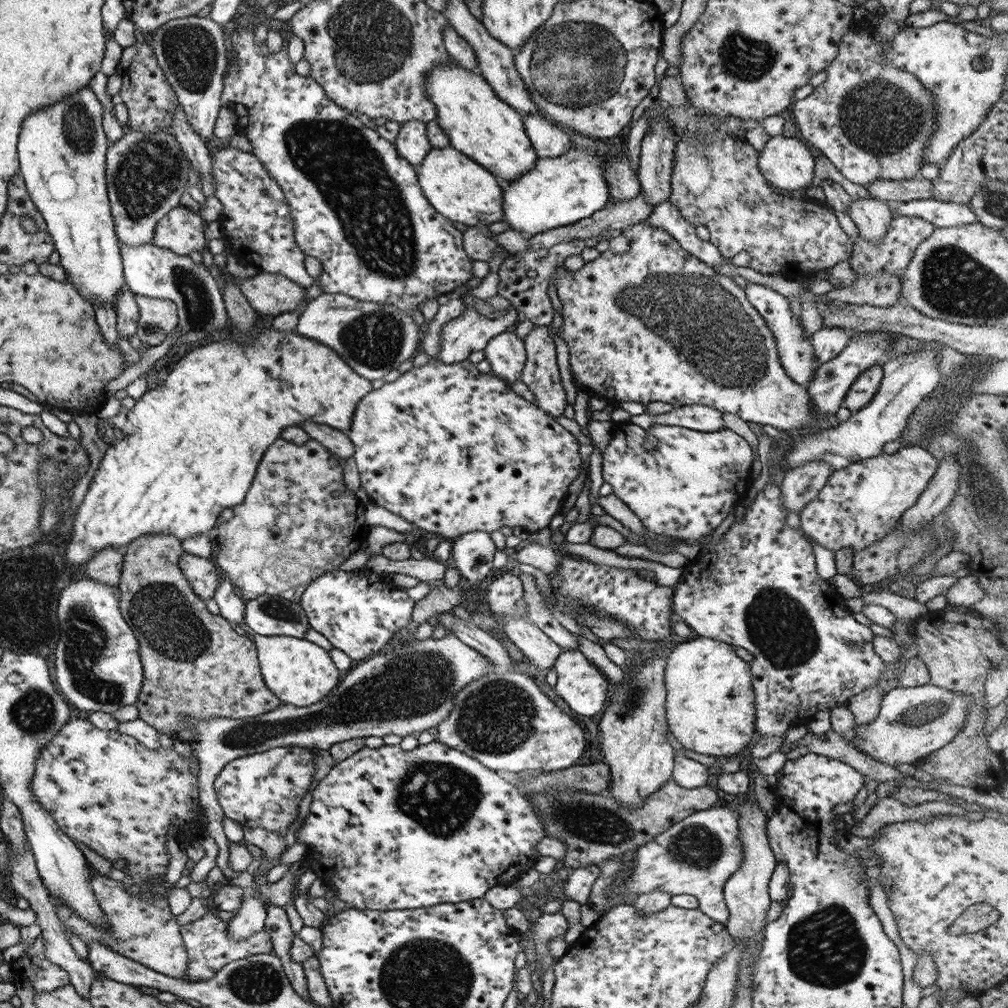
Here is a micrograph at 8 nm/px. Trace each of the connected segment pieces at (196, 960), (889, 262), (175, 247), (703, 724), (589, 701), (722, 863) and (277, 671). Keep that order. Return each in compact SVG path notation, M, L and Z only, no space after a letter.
M211 908L205 915L195 921L179 927L181 940L188 958L185 979L189 982L209 980L223 965L251 955L269 955L272 952L269 935L263 930L254 932L249 938L231 940L226 934L228 924L213 915Z
M916 216L892 217L885 234L882 236L883 238L881 238L877 244L871 244L871 242L863 240L863 238L861 238L862 236L859 234L856 236L857 240L855 240L855 244L852 244L852 254L847 260L849 266L856 276L878 273L899 276L913 257L915 248L934 231L934 228L935 226Z
M182 203L157 221L151 245L181 256L193 251L201 254L206 249L203 232L204 226L198 212Z
M707 637L685 640L673 648L665 663L664 683L665 726L668 734L674 736L681 746L691 752L705 756L729 756L744 754L753 741L754 729L754 694L751 686L750 667L747 661L733 654L728 643Z
M563 651L555 659L554 692L581 716L601 713L607 696L607 678L579 651Z
M709 807L692 812L672 824L653 840L636 848L631 872L625 885L621 885L617 891L610 892L610 895L640 895L651 891L665 891L671 896L691 895L697 899L697 909L724 926L728 910L724 903L722 888L726 879L737 871L742 863L742 844L738 837L739 815L729 808Z
M252 635L257 661L265 686L285 704L305 707L330 694L341 679L341 672L330 660L329 652L305 639L292 636Z

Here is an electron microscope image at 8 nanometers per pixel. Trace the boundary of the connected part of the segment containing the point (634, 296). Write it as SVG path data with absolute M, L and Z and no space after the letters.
M639 222L625 228L622 234L630 241L627 252L614 254L607 249L599 253L595 259L585 261L581 268L574 272L567 271L562 265L556 268L550 277L555 280L556 294L562 304L563 322L554 332L567 344L569 370L573 373L575 381L588 390L591 396L618 403L640 402L646 405L648 402L666 402L677 405L703 405L721 413L735 414L745 422L774 426L784 433L792 433L809 425L813 425L814 428L829 429L839 424L834 414L816 416L811 408L807 390L786 376L778 359L773 333L761 315L750 305L743 289L738 284L735 284L729 277L716 272L714 267L710 267L682 250L664 230Z

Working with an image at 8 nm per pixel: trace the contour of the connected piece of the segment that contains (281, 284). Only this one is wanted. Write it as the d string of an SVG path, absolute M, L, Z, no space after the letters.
M261 272L240 279L238 288L254 311L273 317L299 309L305 289L281 273Z

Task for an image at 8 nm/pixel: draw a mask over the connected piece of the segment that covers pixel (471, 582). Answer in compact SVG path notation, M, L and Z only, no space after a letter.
M466 532L452 539L448 563L453 564L469 588L473 588L481 584L490 573L491 560L496 550L489 533Z

